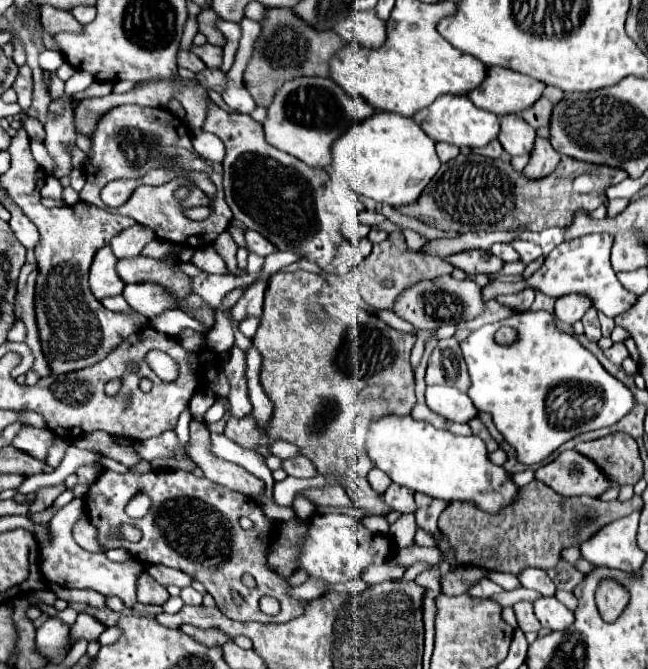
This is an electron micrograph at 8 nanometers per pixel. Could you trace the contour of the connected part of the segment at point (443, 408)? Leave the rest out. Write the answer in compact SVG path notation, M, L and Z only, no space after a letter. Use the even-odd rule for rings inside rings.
M428 386L426 404L430 410L452 422L470 422L478 416L478 408L468 394L448 386Z

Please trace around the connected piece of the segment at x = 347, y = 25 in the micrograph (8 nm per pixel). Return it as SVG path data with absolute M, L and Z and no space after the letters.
M374 10L350 14L334 26L334 32L346 42L358 42L364 48L378 48L386 42L386 22L376 18Z

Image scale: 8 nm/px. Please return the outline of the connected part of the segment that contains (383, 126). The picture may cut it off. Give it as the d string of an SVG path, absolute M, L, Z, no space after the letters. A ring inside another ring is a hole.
M376 112L374 116L362 120L354 128L350 128L332 146L332 168L334 168L334 172L338 176L342 176L348 182L348 186L358 196L366 196L366 198L372 198L376 202L390 204L394 208L400 208L400 206L408 206L408 204L418 202L420 194L430 184L430 180L436 176L436 172L440 170L440 166L442 166L442 162L436 156L436 142L432 138L428 138L418 128L418 124L414 120L400 118L400 114Z

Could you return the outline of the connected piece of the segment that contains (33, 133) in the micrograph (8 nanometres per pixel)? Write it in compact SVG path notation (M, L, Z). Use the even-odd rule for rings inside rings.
M24 116L24 130L28 132L30 138L40 138L40 140L44 140L44 126L42 126L36 118Z

